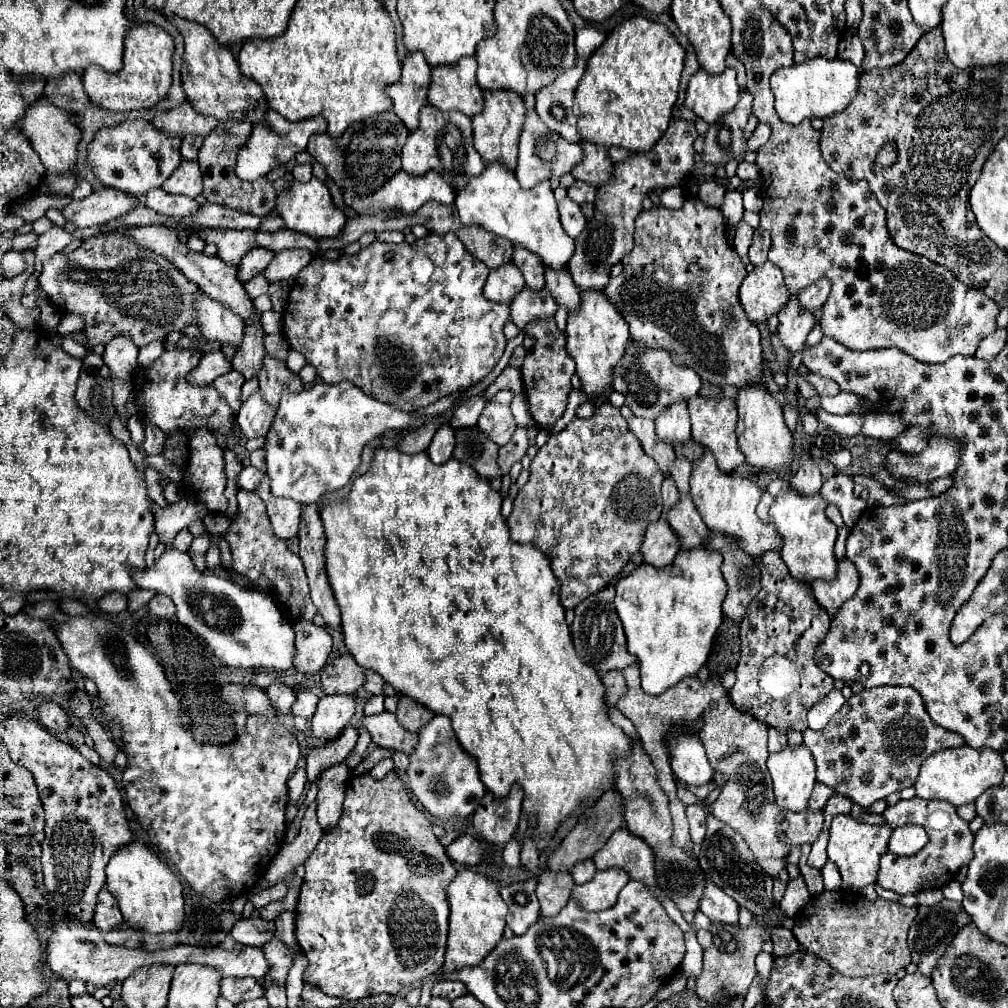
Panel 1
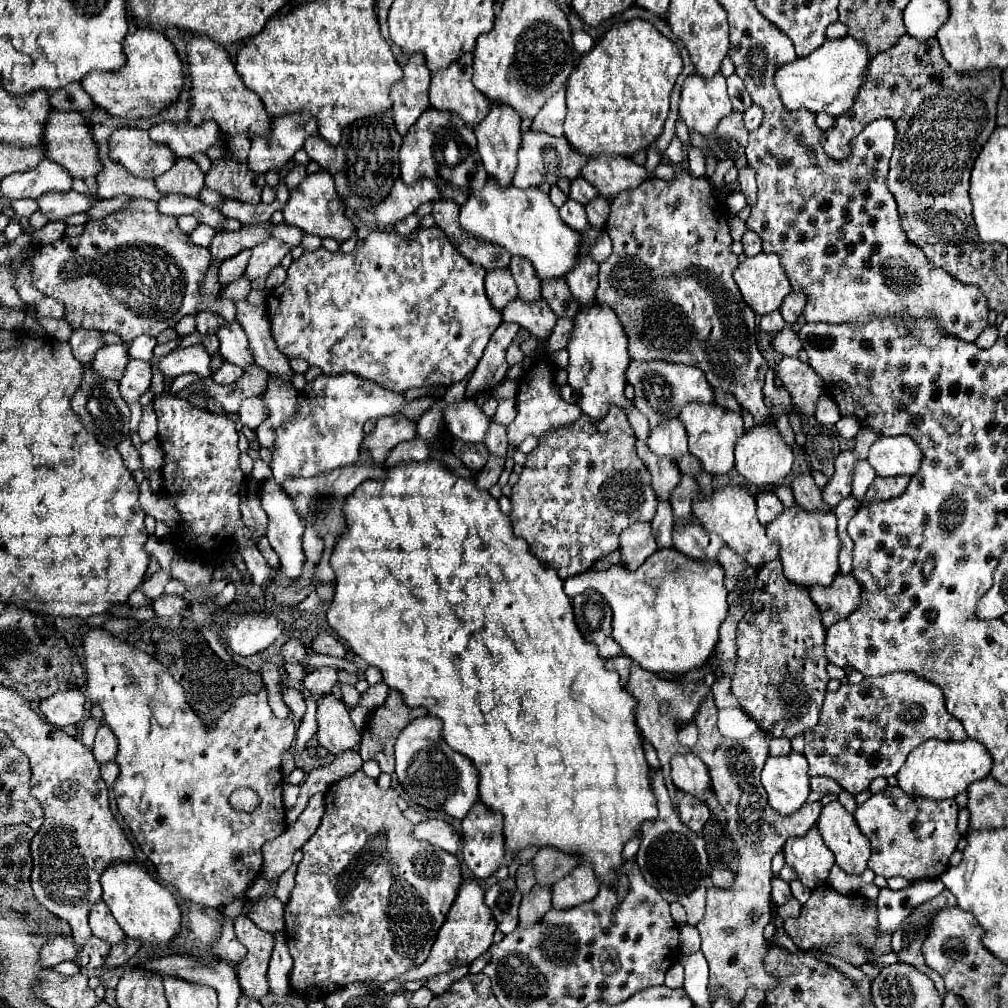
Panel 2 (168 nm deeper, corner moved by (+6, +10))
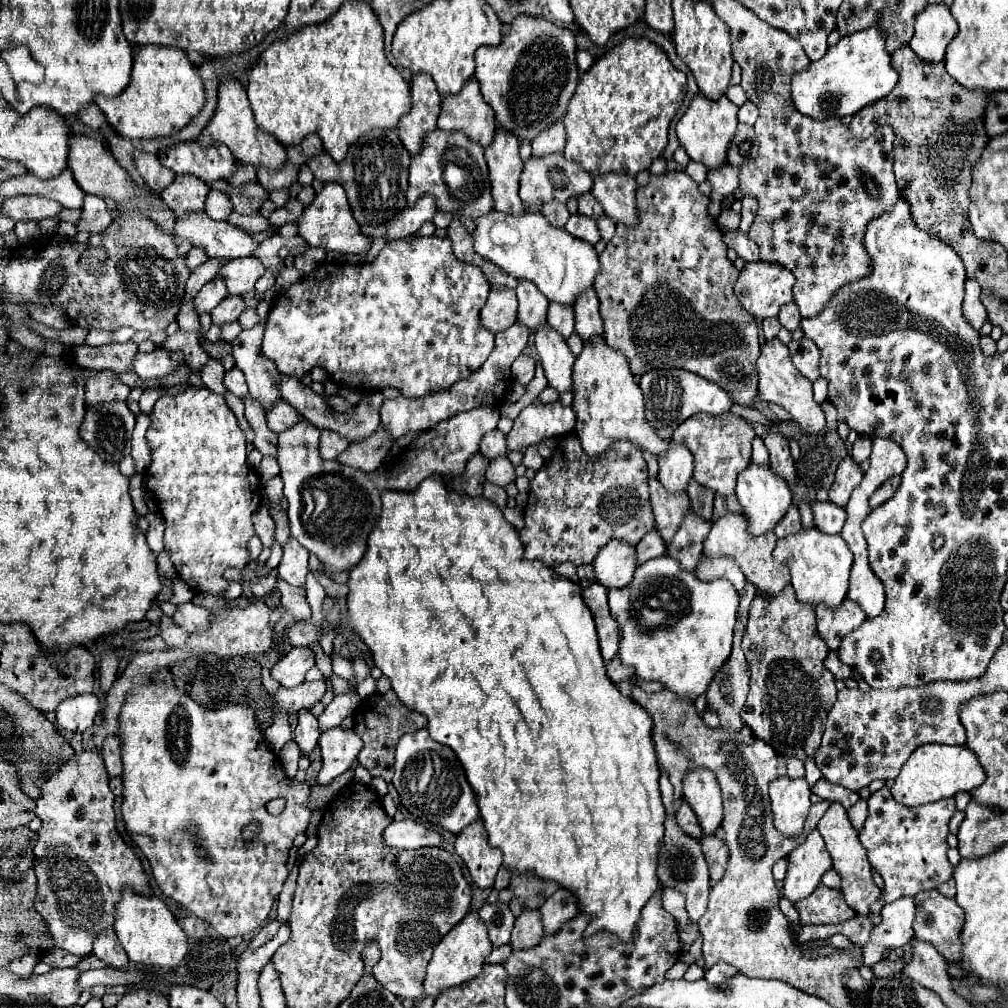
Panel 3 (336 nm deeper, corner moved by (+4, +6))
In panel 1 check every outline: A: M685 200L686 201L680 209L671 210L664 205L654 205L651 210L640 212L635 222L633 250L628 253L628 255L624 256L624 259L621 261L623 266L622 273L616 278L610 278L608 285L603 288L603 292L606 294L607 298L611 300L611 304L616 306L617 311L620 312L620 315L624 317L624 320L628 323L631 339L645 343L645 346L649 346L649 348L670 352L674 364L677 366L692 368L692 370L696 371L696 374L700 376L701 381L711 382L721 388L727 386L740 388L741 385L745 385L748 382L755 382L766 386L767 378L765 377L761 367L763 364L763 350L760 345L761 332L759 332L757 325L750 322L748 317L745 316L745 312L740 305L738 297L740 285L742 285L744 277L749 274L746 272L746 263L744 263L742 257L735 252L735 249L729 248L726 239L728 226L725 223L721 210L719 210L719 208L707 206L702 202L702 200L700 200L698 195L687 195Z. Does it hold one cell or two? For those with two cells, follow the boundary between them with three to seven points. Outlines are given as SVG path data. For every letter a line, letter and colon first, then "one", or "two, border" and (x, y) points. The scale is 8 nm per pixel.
A: one

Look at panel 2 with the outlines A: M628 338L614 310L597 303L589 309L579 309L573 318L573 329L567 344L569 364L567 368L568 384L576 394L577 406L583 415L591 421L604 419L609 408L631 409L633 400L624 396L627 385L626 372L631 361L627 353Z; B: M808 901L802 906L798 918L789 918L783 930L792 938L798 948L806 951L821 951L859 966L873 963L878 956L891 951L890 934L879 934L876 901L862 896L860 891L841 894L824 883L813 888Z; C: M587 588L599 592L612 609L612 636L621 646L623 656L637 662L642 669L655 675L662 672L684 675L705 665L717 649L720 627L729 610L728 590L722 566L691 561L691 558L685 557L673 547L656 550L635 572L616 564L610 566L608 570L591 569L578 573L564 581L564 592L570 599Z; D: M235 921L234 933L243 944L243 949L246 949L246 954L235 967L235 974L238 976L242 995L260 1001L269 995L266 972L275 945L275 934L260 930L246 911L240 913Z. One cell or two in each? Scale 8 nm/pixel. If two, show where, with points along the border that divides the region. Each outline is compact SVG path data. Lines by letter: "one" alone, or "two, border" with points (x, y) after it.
A: one
B: one
C: one
D: one

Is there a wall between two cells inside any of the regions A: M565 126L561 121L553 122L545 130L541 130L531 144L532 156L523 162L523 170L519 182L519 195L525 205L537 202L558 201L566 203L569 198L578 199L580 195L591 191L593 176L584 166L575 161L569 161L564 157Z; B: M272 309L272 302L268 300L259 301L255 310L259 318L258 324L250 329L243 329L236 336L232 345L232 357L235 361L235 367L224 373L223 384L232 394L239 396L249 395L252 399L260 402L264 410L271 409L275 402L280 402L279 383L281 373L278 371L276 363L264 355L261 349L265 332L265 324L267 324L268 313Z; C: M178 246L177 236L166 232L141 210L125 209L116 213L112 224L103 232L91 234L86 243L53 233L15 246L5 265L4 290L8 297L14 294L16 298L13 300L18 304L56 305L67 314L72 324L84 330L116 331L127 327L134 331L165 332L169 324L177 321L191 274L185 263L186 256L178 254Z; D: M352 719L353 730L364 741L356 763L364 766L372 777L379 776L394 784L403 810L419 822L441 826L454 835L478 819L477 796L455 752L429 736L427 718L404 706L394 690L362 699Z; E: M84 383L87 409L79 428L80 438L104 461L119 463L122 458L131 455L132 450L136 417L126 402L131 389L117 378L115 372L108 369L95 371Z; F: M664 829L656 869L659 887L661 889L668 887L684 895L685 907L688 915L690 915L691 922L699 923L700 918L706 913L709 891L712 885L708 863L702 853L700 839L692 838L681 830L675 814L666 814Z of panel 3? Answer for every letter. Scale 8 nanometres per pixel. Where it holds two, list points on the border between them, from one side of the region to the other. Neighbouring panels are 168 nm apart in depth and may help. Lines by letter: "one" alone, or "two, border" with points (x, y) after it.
A: two, border (562, 151), (547, 153), (533, 156)
B: two, border (235, 367), (243, 373), (249, 394)
C: one
D: two, border (426, 727), (406, 732), (397, 741), (391, 781)
E: two, border (125, 401), (110, 400), (87, 405)
F: one

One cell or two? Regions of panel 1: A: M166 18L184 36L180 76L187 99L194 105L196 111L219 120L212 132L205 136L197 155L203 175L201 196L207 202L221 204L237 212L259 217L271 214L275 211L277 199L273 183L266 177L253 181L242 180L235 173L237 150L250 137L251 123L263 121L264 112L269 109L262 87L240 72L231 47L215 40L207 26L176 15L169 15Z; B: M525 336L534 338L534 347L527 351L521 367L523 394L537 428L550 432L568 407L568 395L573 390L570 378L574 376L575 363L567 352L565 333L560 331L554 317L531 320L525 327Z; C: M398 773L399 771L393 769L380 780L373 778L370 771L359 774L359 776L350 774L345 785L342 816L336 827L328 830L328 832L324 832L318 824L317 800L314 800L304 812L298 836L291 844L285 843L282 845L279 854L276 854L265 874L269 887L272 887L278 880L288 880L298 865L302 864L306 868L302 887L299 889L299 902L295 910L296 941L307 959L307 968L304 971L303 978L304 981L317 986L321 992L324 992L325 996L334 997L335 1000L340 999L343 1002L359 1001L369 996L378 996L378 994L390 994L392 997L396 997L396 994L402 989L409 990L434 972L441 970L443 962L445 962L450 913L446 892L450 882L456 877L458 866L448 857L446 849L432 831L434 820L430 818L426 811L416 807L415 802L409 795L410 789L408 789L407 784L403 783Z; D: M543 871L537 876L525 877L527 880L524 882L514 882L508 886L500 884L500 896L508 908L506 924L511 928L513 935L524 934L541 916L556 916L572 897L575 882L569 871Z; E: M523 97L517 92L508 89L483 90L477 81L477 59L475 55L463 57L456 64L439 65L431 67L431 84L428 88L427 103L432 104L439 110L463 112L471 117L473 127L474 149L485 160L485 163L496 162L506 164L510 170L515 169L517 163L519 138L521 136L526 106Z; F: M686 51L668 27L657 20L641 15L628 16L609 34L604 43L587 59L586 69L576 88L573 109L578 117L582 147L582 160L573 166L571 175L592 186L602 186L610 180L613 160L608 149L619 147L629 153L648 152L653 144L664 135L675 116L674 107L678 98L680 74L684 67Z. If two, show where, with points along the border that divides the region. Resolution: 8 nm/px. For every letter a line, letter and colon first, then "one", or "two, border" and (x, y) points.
A: two, border (219, 121), (229, 118), (242, 118), (250, 123)
B: one
C: two, border (324, 832), (304, 860), (304, 864)
D: two, border (536, 876), (535, 892), (541, 915)
E: two, border (483, 90), (482, 106), (478, 112), (470, 116)
F: two, border (581, 139), (587, 139), (592, 143), (600, 143), (607, 149)

